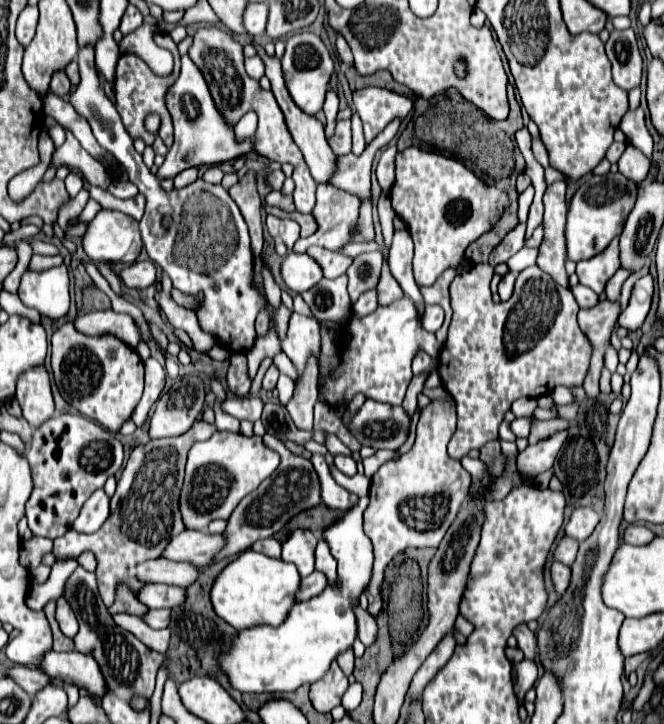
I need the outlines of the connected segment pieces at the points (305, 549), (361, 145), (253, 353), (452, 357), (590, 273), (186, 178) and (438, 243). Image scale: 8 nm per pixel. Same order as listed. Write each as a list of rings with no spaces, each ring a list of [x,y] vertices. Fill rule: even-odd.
[[[297,529],[283,543],[281,559],[297,565],[301,577],[311,575],[315,571],[315,547],[317,547],[317,537],[311,531]]]
[[[359,115],[351,117],[353,121],[353,153],[361,153],[365,149],[365,135],[363,135],[363,123]]]
[[[269,329],[267,337],[257,339],[257,341],[255,341],[255,345],[247,351],[249,377],[255,377],[255,373],[257,373],[259,365],[261,365],[261,361],[263,361],[265,357],[273,357],[273,355],[277,355],[279,351],[281,351],[281,343],[279,343],[277,335],[273,335],[273,331]]]
[[[489,263],[473,265],[469,273],[455,277],[449,285],[453,319],[449,325],[449,337],[439,355],[439,373],[443,387],[453,395],[457,403],[457,431],[449,443],[449,455],[457,461],[461,461],[471,449],[479,449],[489,441],[499,439],[499,425],[503,423],[505,413],[511,409],[511,403],[515,399],[537,399],[541,395],[551,395],[559,385],[567,389],[583,387],[593,353],[589,337],[577,325],[579,305],[569,287],[557,285],[539,267],[527,267],[517,275],[515,293],[511,295],[511,299],[493,303],[490,283],[494,273],[494,268]]]
[[[613,239],[613,243],[601,255],[595,255],[593,259],[577,263],[579,281],[585,287],[591,287],[599,295],[605,291],[605,283],[619,269],[619,249],[617,249],[617,243],[619,243],[619,239]]]
[[[187,169],[187,171],[181,171],[175,179],[173,179],[173,187],[175,189],[181,189],[181,187],[185,187],[185,185],[189,185],[189,183],[193,183],[195,179],[197,179],[197,175],[199,175],[199,171],[197,169]]]
[[[411,146],[395,158],[395,183],[391,187],[391,203],[395,213],[405,221],[413,243],[413,275],[419,287],[431,287],[447,269],[457,269],[467,245],[479,239],[489,227],[477,227],[479,199],[475,195],[477,177],[459,161],[441,157],[439,153]]]

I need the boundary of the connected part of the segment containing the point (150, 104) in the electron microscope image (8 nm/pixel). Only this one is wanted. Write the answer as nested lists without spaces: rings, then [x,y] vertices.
[[[157,33],[155,35],[155,43],[159,47],[165,47],[165,49],[169,49],[173,53],[173,57],[175,57],[175,69],[173,69],[173,73],[167,75],[167,77],[153,75],[153,71],[147,67],[147,63],[139,55],[135,55],[135,53],[123,53],[119,57],[119,61],[117,61],[117,67],[115,67],[115,81],[113,81],[115,83],[115,105],[117,105],[117,111],[119,111],[121,119],[123,119],[123,125],[129,131],[129,135],[133,139],[141,137],[147,145],[151,145],[151,141],[155,139],[155,135],[145,129],[145,119],[147,119],[147,115],[157,113],[161,117],[161,127],[159,127],[157,135],[163,139],[163,143],[167,147],[171,147],[173,145],[173,123],[171,123],[171,117],[169,117],[169,111],[167,111],[167,105],[165,105],[165,95],[167,95],[169,87],[175,83],[175,79],[179,75],[181,61],[179,61],[177,45],[175,45],[175,41],[171,39],[169,33]]]

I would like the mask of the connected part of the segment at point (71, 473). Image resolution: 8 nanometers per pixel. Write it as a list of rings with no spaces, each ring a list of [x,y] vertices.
[[[61,413],[35,429],[27,451],[33,467],[35,489],[27,501],[27,521],[33,535],[57,539],[65,535],[77,519],[83,503],[95,489],[101,489],[109,475],[123,465],[123,445],[113,433],[83,415]]]

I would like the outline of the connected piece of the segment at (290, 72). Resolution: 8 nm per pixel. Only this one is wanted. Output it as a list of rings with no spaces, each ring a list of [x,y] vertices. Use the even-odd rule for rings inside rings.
[[[311,31],[291,35],[287,39],[287,47],[285,47],[285,55],[281,59],[281,65],[283,65],[285,83],[289,87],[289,93],[291,93],[293,101],[305,113],[317,115],[323,109],[325,95],[327,95],[327,89],[329,89],[329,81],[331,81],[331,75],[335,71],[335,63],[333,63],[331,55],[329,55],[329,49],[321,41],[321,37],[311,33]]]

